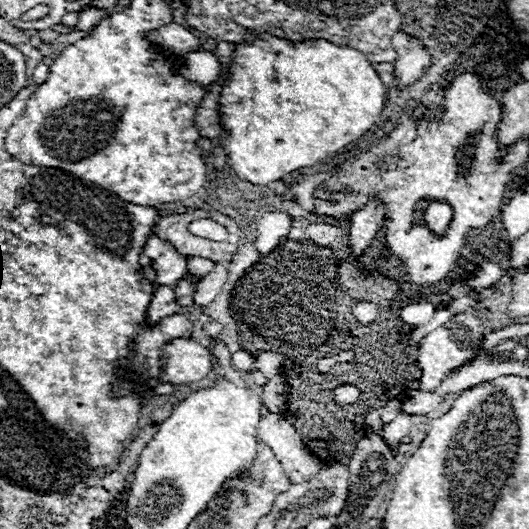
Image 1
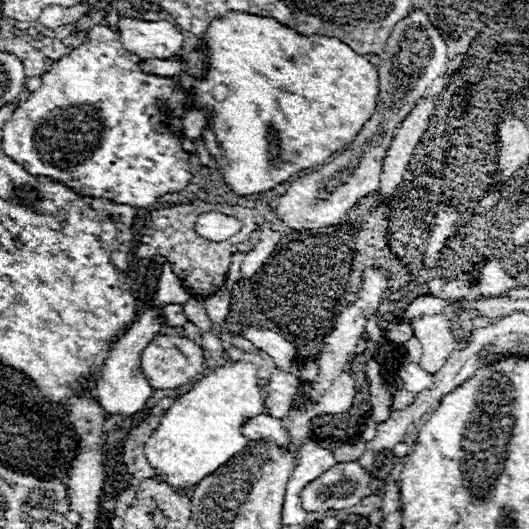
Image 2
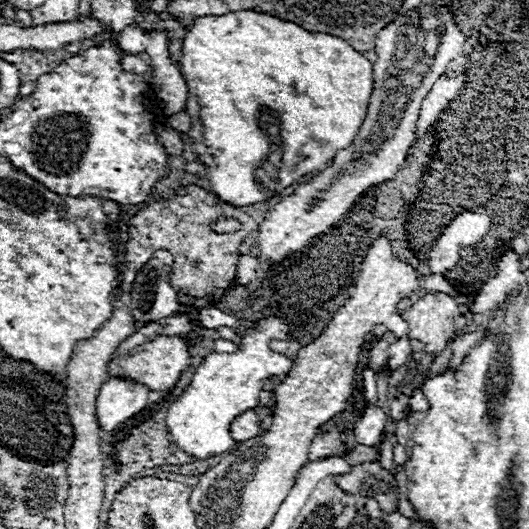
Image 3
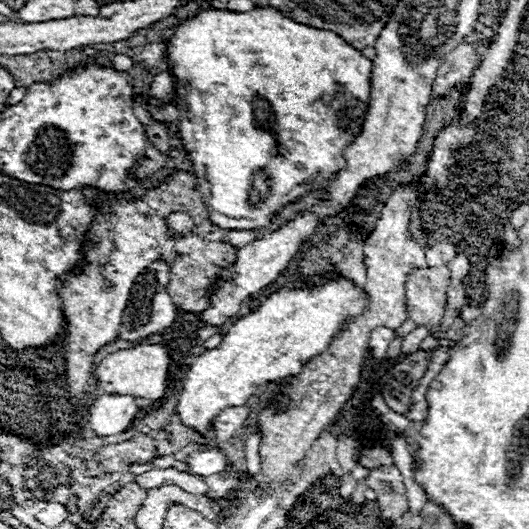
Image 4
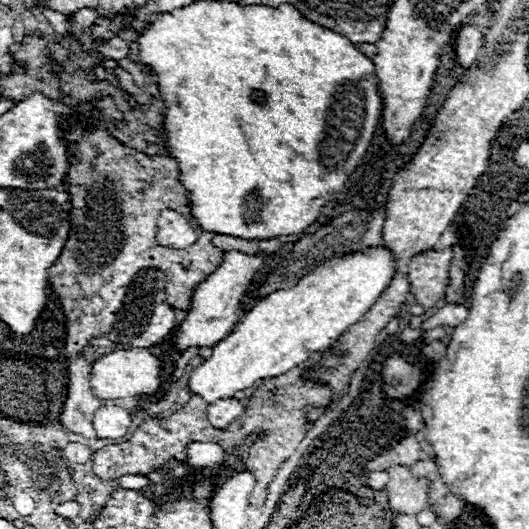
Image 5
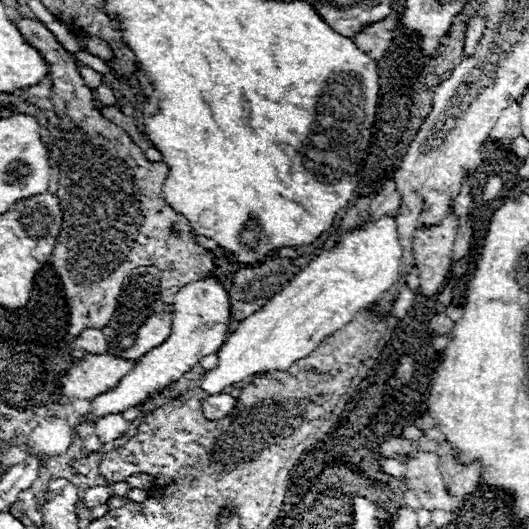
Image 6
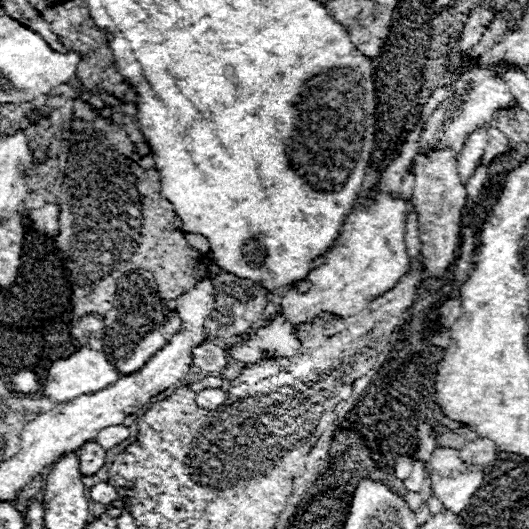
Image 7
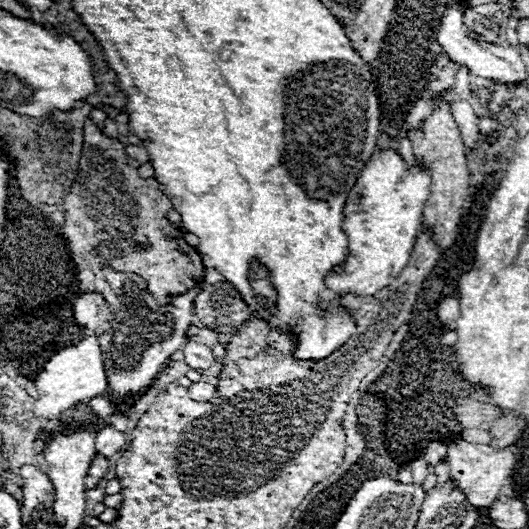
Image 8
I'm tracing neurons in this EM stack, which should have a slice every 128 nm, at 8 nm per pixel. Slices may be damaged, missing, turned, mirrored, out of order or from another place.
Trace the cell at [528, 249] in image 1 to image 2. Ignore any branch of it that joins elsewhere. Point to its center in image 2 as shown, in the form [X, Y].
[523, 235]

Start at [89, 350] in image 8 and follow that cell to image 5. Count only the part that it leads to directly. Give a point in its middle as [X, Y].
[127, 373]

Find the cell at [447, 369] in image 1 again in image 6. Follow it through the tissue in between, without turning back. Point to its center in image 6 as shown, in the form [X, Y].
[433, 247]

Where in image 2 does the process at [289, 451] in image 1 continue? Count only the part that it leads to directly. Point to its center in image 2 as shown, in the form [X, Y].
[263, 427]

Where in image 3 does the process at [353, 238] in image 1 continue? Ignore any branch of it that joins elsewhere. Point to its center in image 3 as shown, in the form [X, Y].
[446, 90]

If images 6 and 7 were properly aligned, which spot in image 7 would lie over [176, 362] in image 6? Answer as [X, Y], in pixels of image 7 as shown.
[176, 362]

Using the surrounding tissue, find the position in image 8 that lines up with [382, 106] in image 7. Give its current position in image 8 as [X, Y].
[382, 106]

